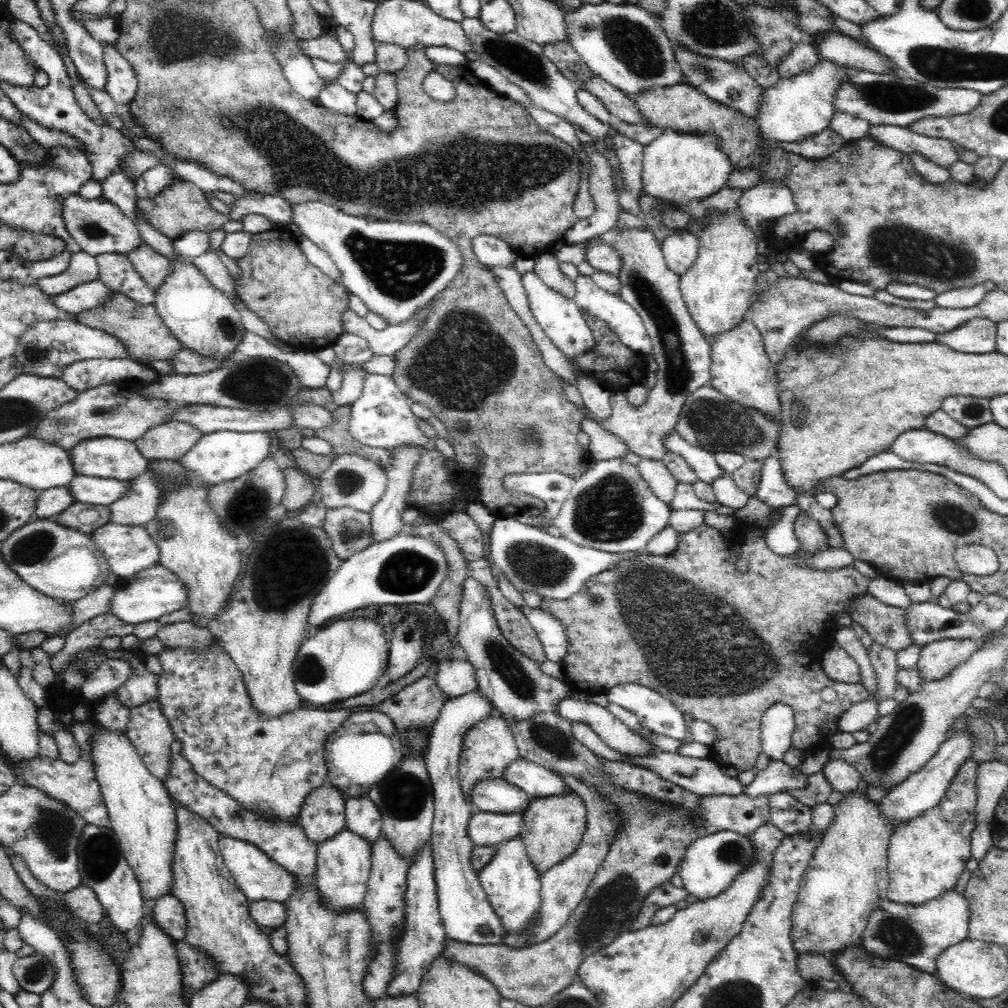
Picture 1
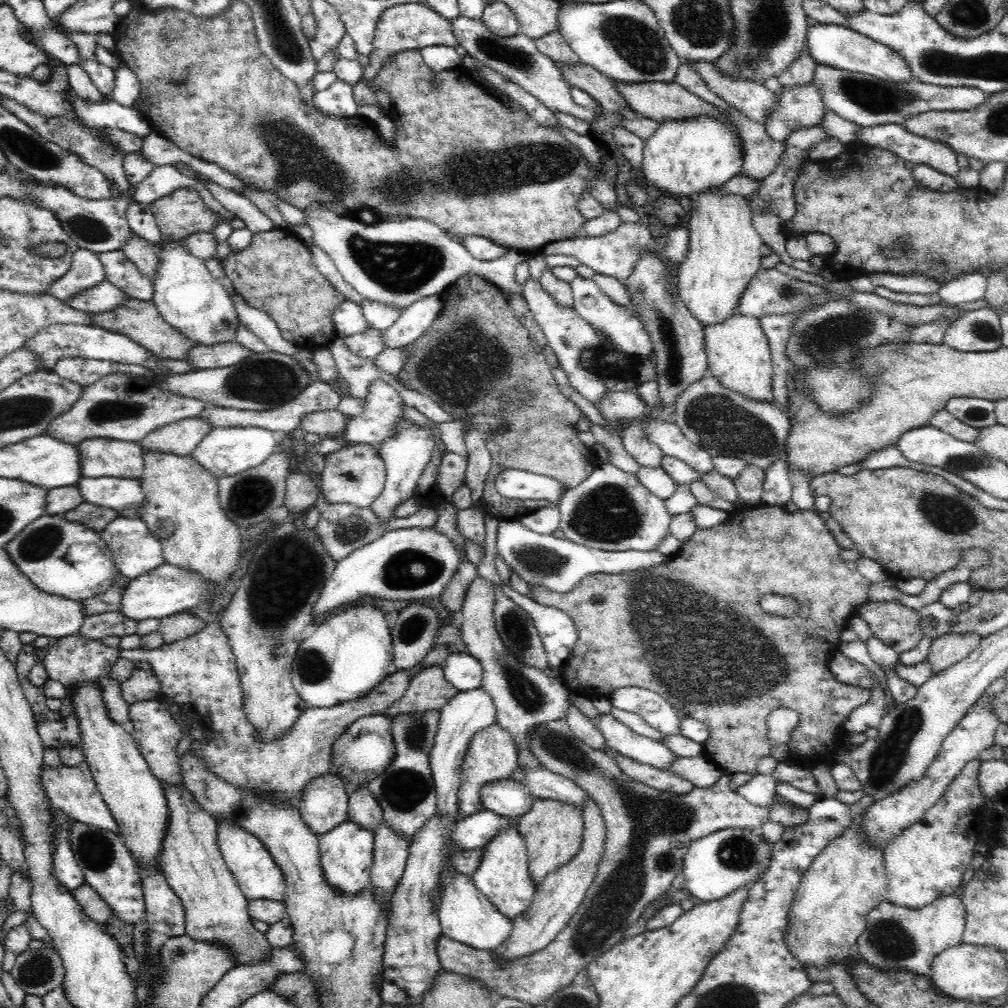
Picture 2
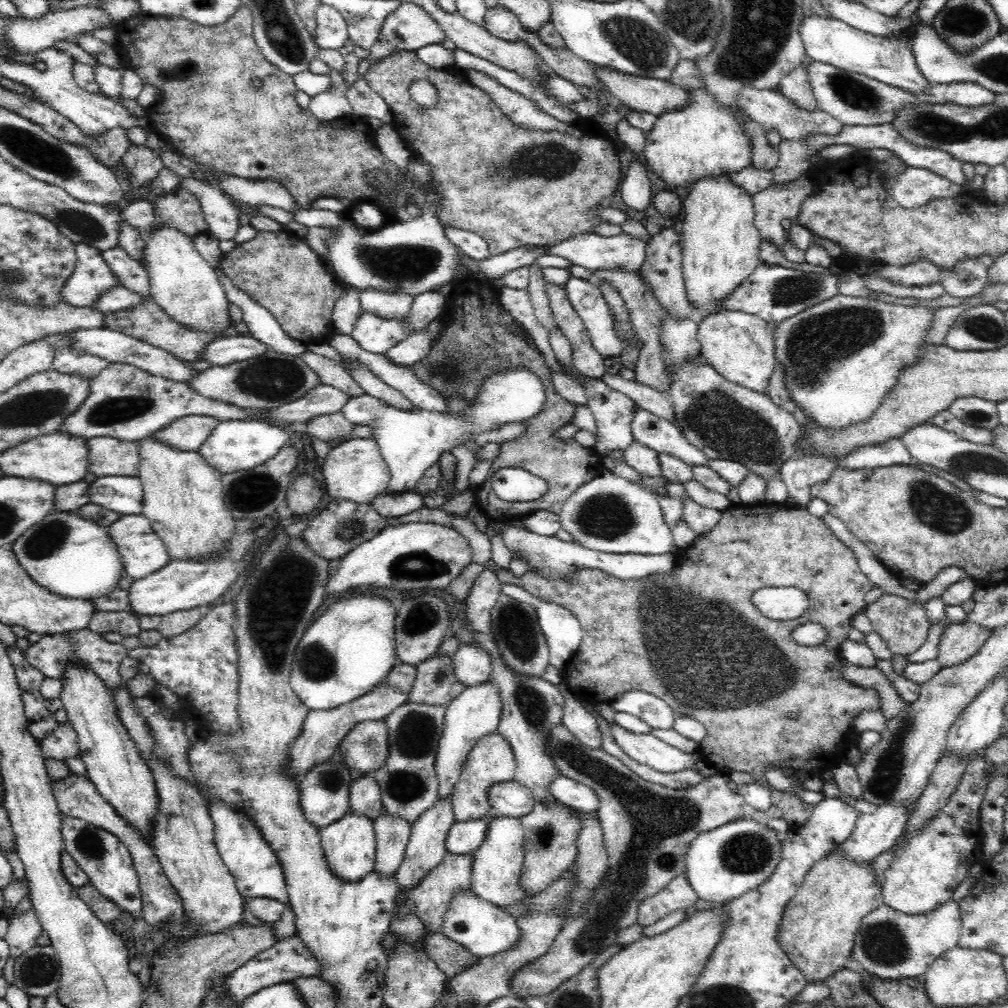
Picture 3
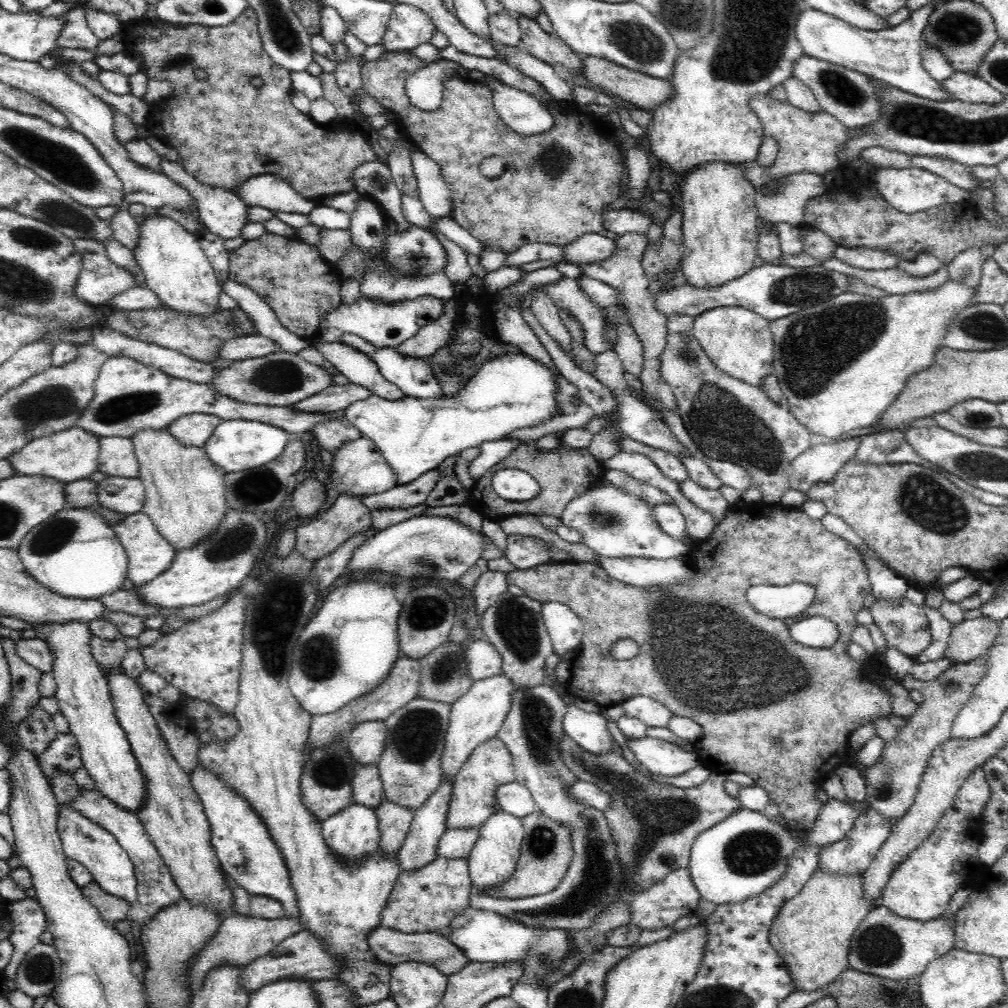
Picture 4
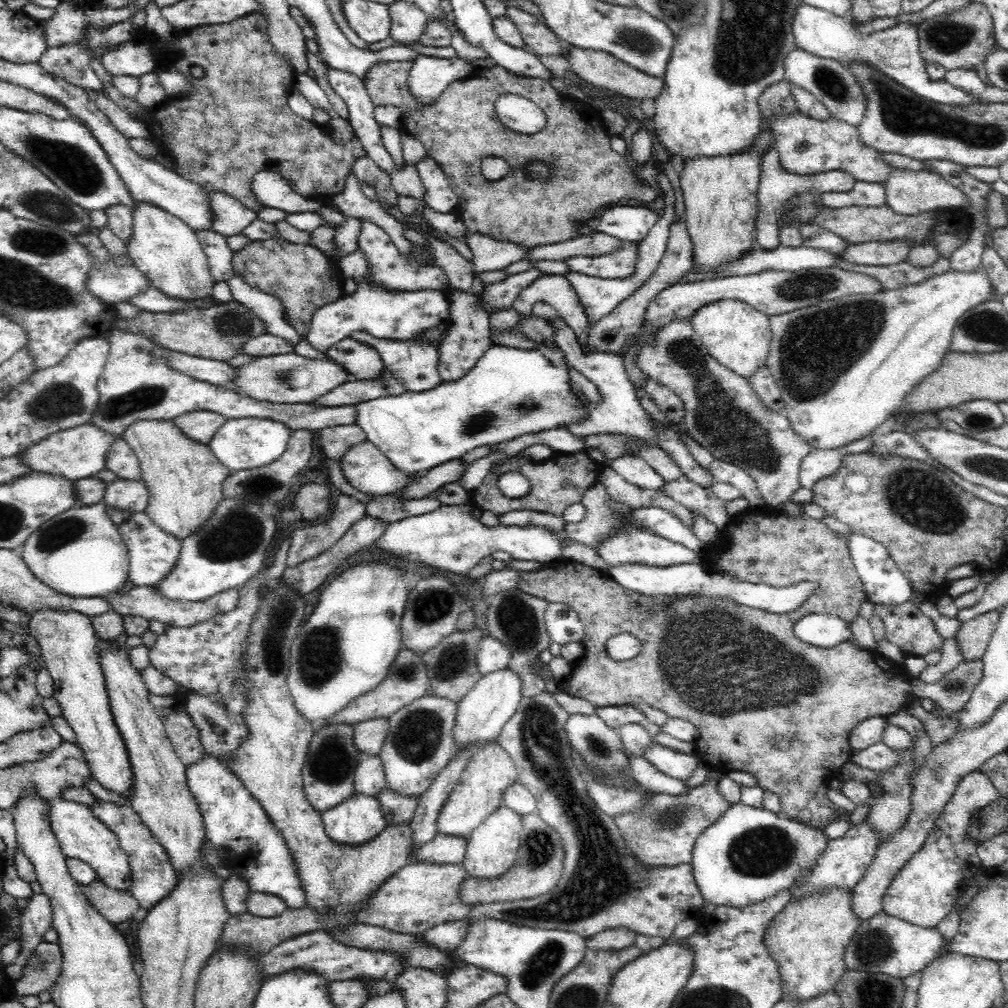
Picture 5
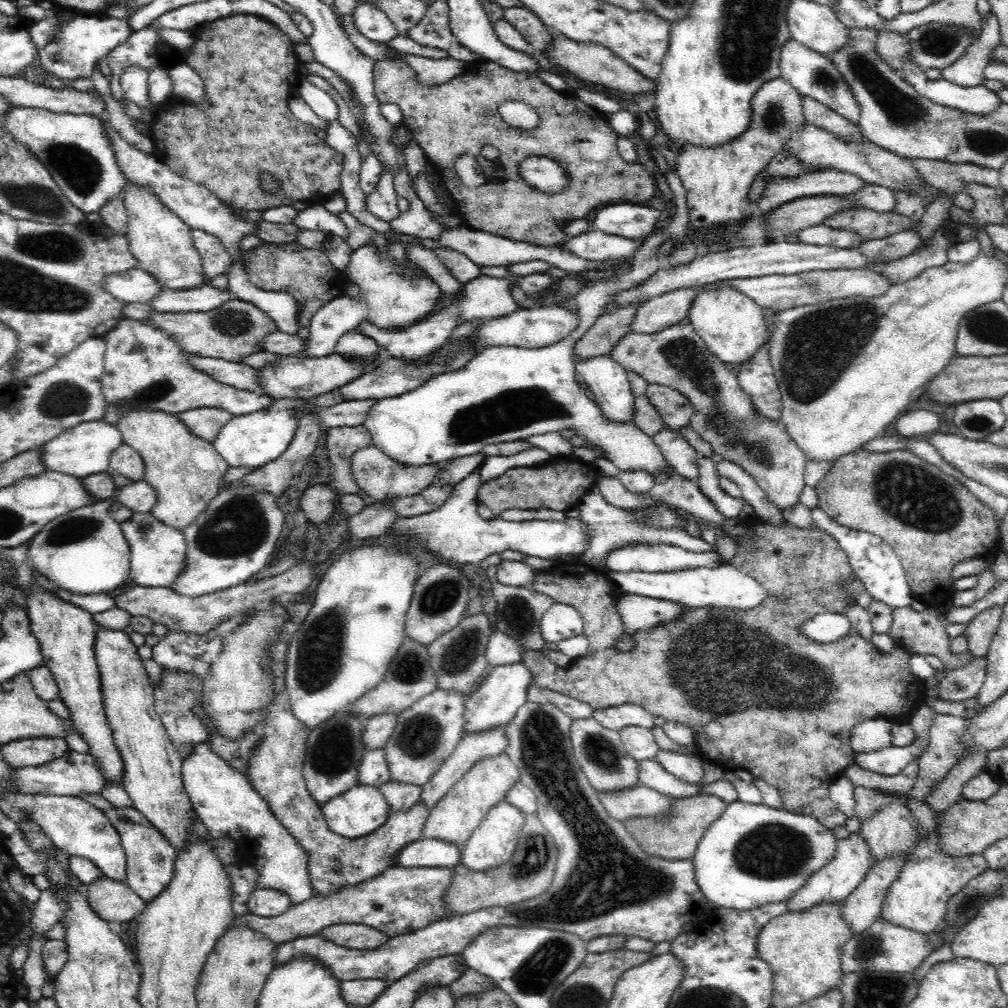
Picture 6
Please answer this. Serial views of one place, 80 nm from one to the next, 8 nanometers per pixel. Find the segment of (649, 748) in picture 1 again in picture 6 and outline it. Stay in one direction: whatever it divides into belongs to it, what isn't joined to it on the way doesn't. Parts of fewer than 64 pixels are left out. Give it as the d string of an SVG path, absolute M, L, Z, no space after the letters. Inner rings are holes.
M659 749L655 759L668 773L683 782L702 786L705 780L705 771L702 768L703 759L699 755L683 755Z

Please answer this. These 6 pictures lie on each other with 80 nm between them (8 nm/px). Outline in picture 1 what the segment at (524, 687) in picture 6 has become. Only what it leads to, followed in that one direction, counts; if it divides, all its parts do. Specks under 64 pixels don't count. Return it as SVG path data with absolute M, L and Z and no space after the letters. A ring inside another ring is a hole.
M474 690L466 694L460 694L457 698L448 699L441 709L431 728L431 735L425 750L425 763L428 768L428 775L432 782L433 797L435 798L435 817L431 830L431 851L433 852L435 866L435 881L437 884L437 901L439 916L444 925L447 938L465 942L473 945L500 945L500 942L506 936L503 922L500 916L492 908L487 894L484 892L480 881L478 881L477 872L470 867L470 850L472 841L466 833L466 824L470 820L471 812L468 810L468 803L464 799L461 783L459 780L459 760L463 749L463 736L480 721L486 718L492 718L495 710L491 702L479 690Z

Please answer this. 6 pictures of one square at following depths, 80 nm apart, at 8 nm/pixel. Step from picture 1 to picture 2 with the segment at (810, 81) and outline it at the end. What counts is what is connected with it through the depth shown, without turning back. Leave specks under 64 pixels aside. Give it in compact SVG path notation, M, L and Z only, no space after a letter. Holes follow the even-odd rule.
M814 83L793 89L783 88L777 95L777 109L765 122L765 129L772 140L783 142L796 128L818 126L824 112L827 112L826 107Z

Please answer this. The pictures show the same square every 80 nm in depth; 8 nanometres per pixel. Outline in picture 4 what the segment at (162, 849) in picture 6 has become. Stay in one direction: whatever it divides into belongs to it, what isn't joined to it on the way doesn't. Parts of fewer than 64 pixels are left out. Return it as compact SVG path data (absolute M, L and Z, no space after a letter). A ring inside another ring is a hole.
M81 789L81 795L75 801L64 805L77 810L86 818L92 820L92 822L103 826L110 834L116 837L119 845L127 852L133 864L134 876L138 882L136 884L136 901L140 904L140 908L146 910L150 919L159 910L162 910L164 906L174 904L174 902L178 902L182 898L181 890L174 882L174 877L168 865L163 861L158 849L154 846L150 835L136 813L118 806L102 793L84 789Z

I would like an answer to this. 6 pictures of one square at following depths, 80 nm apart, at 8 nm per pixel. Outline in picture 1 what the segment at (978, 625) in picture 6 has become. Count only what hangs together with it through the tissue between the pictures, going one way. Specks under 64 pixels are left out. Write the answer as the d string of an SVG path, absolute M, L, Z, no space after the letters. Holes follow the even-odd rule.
M972 639L935 640L924 645L916 668L922 675L922 681L944 679L979 648L979 642Z

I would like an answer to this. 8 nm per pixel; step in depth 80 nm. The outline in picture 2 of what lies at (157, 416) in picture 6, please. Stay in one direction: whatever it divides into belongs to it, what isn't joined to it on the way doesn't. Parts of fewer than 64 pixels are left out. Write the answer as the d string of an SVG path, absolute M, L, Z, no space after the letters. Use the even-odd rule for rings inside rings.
M143 452L139 478L145 494L141 519L163 548L164 562L197 572L208 582L227 580L236 570L242 530L222 510L218 477L208 472L193 456L169 452Z

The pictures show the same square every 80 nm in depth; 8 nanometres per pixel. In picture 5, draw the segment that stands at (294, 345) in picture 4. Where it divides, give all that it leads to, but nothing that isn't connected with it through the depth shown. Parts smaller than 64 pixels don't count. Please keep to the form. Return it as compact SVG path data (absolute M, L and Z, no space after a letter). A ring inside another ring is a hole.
M239 274L232 275L227 283L230 285L233 300L253 310L264 323L267 333L296 345L301 341L302 336L285 318L284 305L280 299L251 288Z

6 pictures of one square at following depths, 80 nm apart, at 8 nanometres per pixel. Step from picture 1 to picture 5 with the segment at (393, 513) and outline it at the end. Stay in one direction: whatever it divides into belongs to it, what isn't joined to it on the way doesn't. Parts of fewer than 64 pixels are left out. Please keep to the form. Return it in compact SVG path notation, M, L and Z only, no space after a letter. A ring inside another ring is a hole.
M554 343L552 346L537 346L536 350L492 344L460 378L440 380L430 390L406 391L358 403L355 423L398 470L408 474L424 473L446 461L460 459L478 446L499 445L526 434L538 434L585 421L592 405L584 405L573 391L569 368L565 352Z

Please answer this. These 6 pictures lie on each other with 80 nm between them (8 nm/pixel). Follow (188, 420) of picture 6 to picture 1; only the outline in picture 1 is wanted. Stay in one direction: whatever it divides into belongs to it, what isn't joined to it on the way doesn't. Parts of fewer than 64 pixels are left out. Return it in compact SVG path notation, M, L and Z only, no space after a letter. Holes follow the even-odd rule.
M177 420L151 429L135 441L140 454L147 460L181 459L204 436L195 426Z

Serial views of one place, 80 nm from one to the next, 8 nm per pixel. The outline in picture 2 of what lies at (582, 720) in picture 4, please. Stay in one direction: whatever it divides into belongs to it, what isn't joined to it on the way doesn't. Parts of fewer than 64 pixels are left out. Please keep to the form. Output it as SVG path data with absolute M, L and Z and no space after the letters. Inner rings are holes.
M569 696L569 708L567 709L565 722L568 723L572 734L584 744L596 750L604 749L604 737L595 725L594 719L578 710L574 705L572 696Z

